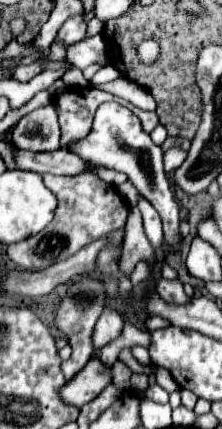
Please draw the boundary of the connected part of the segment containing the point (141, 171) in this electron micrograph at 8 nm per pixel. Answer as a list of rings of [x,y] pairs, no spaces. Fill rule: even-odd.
[[[110,101],[102,103],[96,111],[94,125],[90,133],[78,141],[78,145],[66,145],[64,147],[70,153],[78,153],[84,161],[90,161],[92,165],[104,165],[116,171],[122,171],[128,175],[128,179],[136,185],[140,195],[152,203],[152,207],[158,211],[164,223],[164,241],[170,249],[178,247],[182,243],[180,237],[180,217],[178,217],[178,201],[174,197],[174,191],[168,183],[168,177],[162,169],[162,149],[152,143],[150,135],[142,129],[140,119],[126,107]]]

